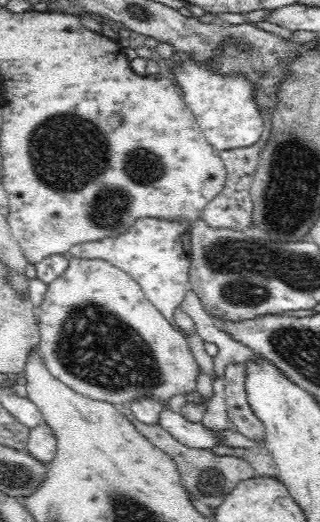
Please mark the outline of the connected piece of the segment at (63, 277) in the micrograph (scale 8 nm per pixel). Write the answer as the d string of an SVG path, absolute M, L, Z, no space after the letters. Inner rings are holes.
M70 255L70 258L65 257L63 271L56 278L48 281L47 287L48 290L42 294L42 302L38 302L38 306L34 310L36 312L35 323L39 334L39 345L35 350L39 354L41 363L45 366L47 372L54 378L61 380L64 384L88 398L106 401L119 407L138 398L152 398L163 401L169 396L190 393L196 390L196 379L198 378L200 367L194 359L184 335L146 298L142 289L126 272L102 259L78 258Z

